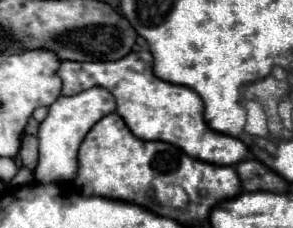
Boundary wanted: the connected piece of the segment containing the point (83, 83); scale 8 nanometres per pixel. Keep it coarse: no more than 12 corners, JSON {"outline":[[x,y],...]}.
{"outline":[[149,50],[61,62],[65,96],[107,88],[141,140],[235,166],[239,138],[205,124],[195,90],[153,74]]}

